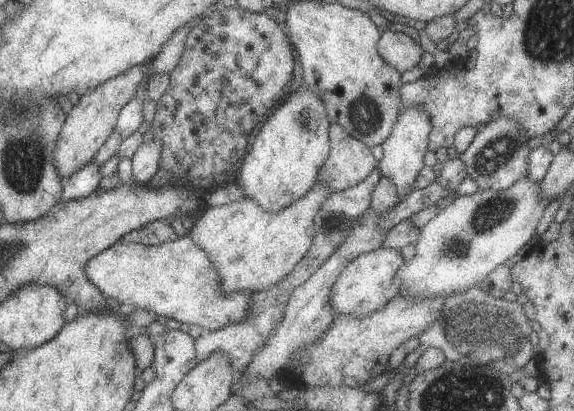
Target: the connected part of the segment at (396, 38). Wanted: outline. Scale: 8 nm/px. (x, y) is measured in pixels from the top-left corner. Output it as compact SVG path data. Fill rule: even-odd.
M385 29L377 43L378 53L400 73L411 70L423 56L421 43L403 32Z

